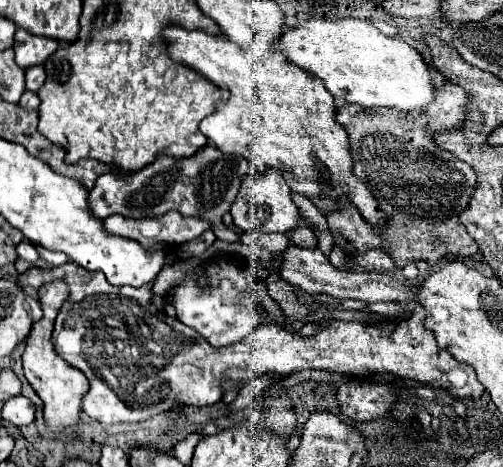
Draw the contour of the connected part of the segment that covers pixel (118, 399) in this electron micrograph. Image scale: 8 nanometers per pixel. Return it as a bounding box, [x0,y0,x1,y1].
[18,263,484,423]

